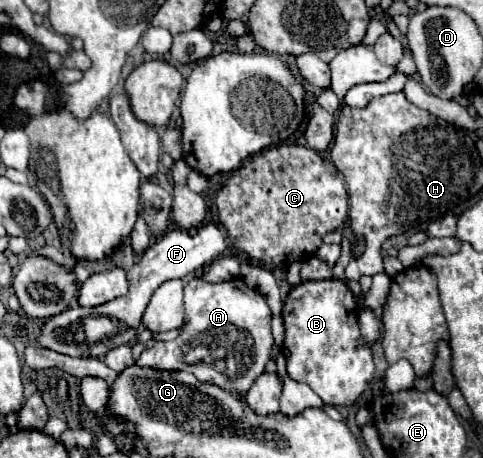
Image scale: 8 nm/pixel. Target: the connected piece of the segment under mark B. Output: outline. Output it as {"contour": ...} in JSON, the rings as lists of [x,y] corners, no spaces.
{"contour":[[[324,279],[324,281],[306,281],[306,283],[292,287],[284,301],[282,319],[284,319],[284,329],[286,329],[284,349],[288,351],[286,371],[290,379],[308,385],[326,405],[352,407],[372,383],[376,369],[374,369],[372,349],[364,343],[360,335],[358,305],[348,285],[340,279]]]}

